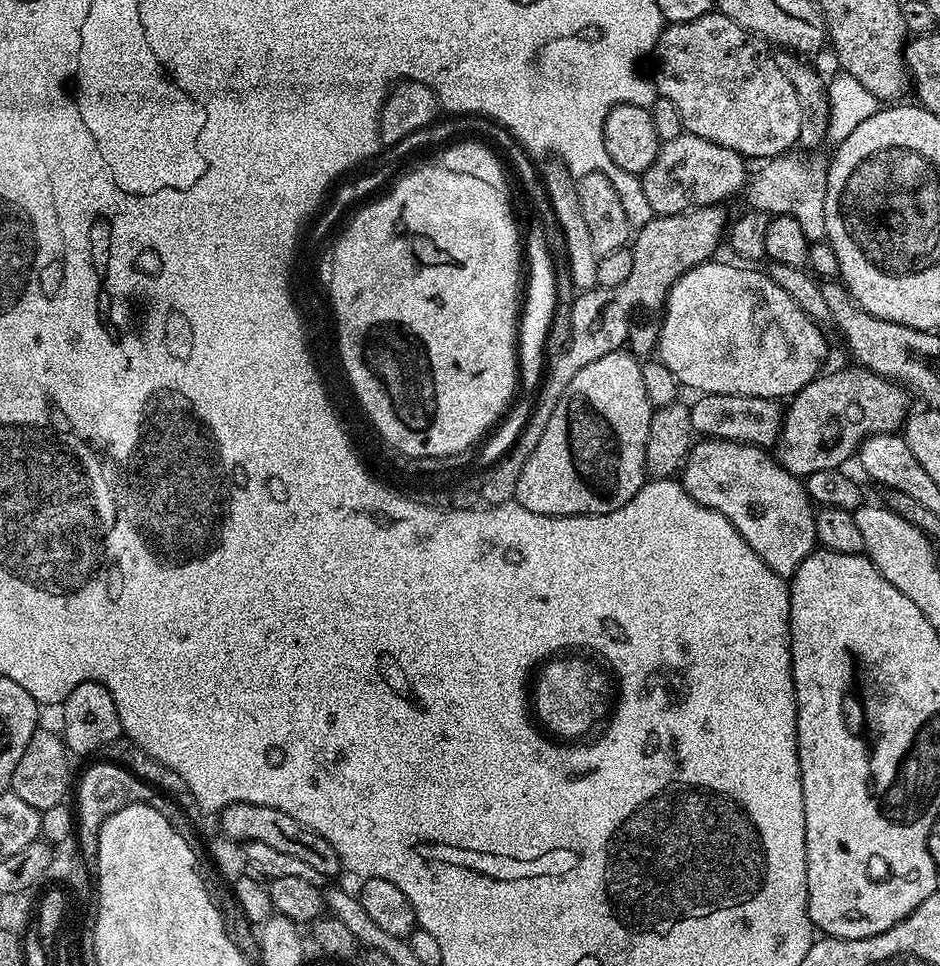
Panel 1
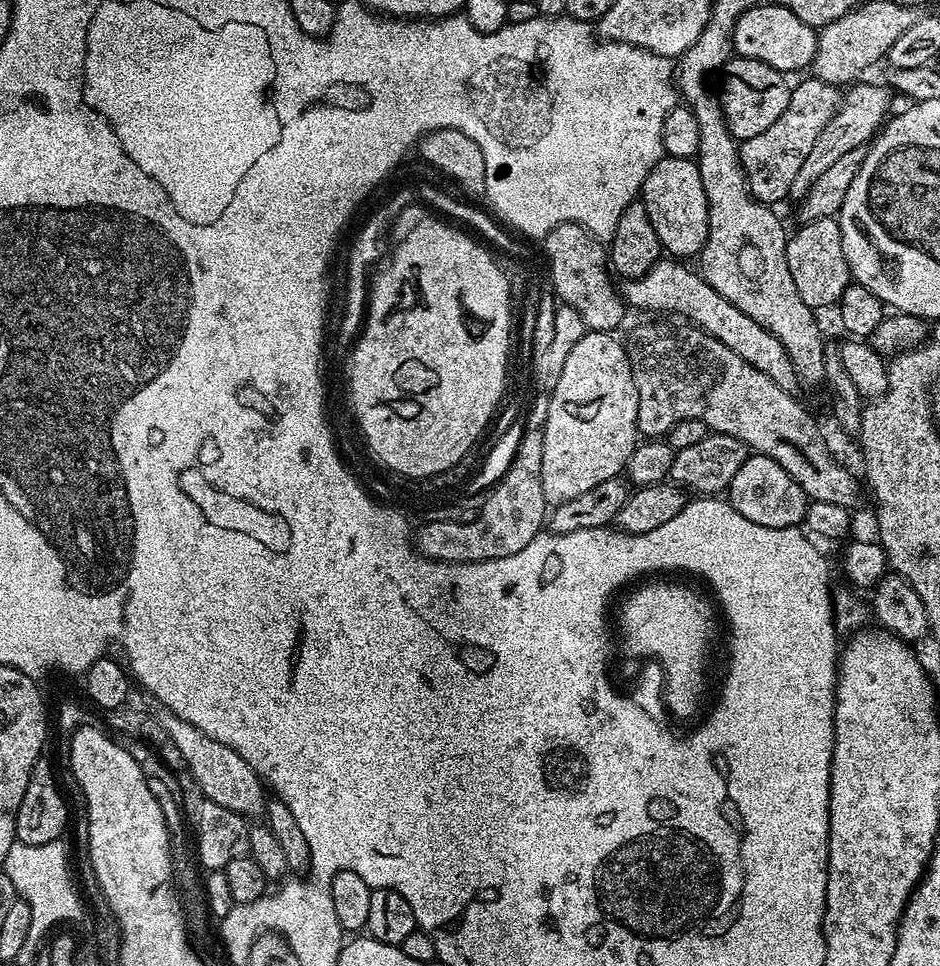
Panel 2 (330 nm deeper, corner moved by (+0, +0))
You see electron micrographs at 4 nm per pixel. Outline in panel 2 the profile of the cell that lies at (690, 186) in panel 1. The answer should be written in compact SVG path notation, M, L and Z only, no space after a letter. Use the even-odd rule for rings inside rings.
M815 78L807 79L792 88L788 108L774 126L762 130L762 134L754 134L754 138L739 145L740 165L744 168L748 188L756 199L769 206L776 206L780 199L788 196L794 174L798 174L802 162L806 162L806 154L810 154L814 142L818 142L818 134L826 130L826 122L830 122L840 109L842 92L837 85Z

